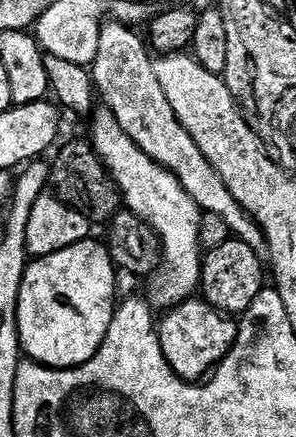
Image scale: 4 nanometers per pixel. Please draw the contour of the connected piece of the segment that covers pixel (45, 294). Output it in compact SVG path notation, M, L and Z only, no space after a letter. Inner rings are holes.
M91 238L84 242L76 242L76 246L68 246L68 250L31 259L26 265L18 303L18 340L22 344L22 352L36 364L44 364L47 368L55 370L81 368L98 353L112 326L116 307L116 265L110 257L109 247L105 243L97 244L96 240Z

